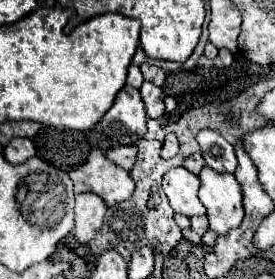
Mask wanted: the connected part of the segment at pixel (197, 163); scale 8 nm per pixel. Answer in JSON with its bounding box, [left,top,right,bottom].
[184,152,204,174]

